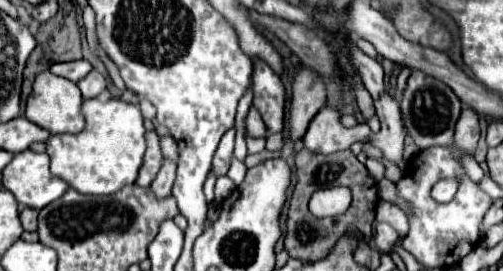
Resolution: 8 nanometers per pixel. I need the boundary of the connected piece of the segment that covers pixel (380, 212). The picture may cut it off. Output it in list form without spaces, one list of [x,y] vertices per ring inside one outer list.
[[[380,200],[378,208],[376,208],[376,220],[394,224],[402,238],[408,234],[408,218],[406,218],[406,214],[398,206],[394,206],[394,204],[386,202],[386,200]]]

